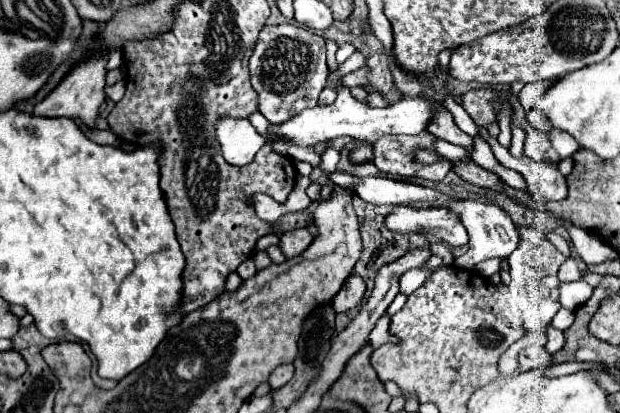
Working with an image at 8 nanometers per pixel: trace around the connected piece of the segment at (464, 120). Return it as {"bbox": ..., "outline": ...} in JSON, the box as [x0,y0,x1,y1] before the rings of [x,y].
{"bbox":[450,103,480,137],"outline":[[[456,103],[456,109],[452,109],[450,113],[452,113],[454,121],[458,123],[458,127],[460,127],[462,131],[466,131],[466,133],[468,133],[468,135],[472,135],[472,137],[478,137],[478,135],[480,135],[480,133],[478,133],[476,123],[470,119],[470,115],[464,111],[464,107],[462,107],[462,105],[458,105],[458,103]]]}

